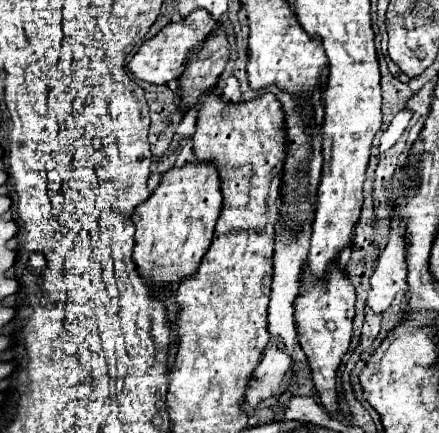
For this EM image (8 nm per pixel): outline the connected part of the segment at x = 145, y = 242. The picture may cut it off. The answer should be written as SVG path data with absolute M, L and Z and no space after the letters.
M196 162L166 172L152 196L134 210L134 264L138 274L148 280L156 292L162 292L172 282L194 276L208 244L212 244L220 208L222 196L216 168Z

